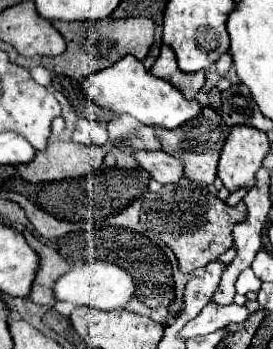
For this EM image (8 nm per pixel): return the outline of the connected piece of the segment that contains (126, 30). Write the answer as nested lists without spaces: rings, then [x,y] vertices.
[[[129,17],[129,19],[101,19],[101,21],[75,21],[63,23],[55,21],[55,29],[63,35],[67,49],[59,57],[43,57],[43,67],[57,75],[67,75],[71,79],[87,79],[89,75],[113,65],[125,55],[135,55],[139,61],[145,59],[149,47],[153,45],[155,25],[147,17]]]

